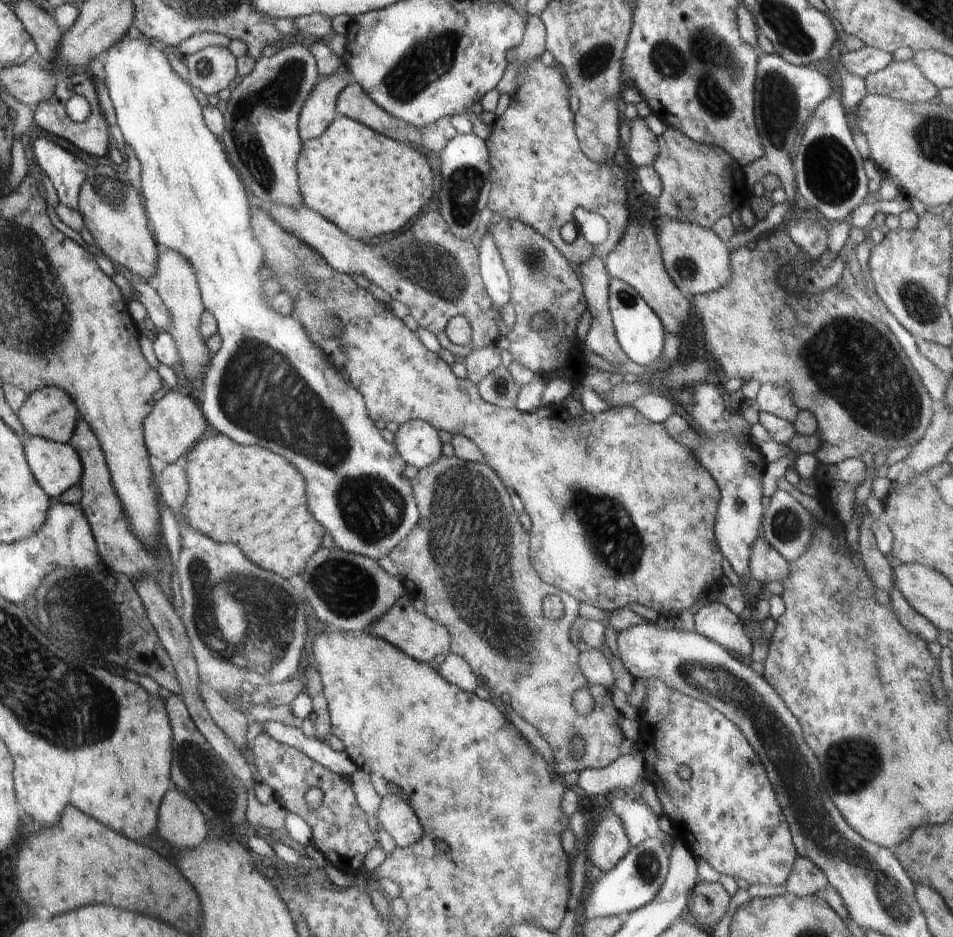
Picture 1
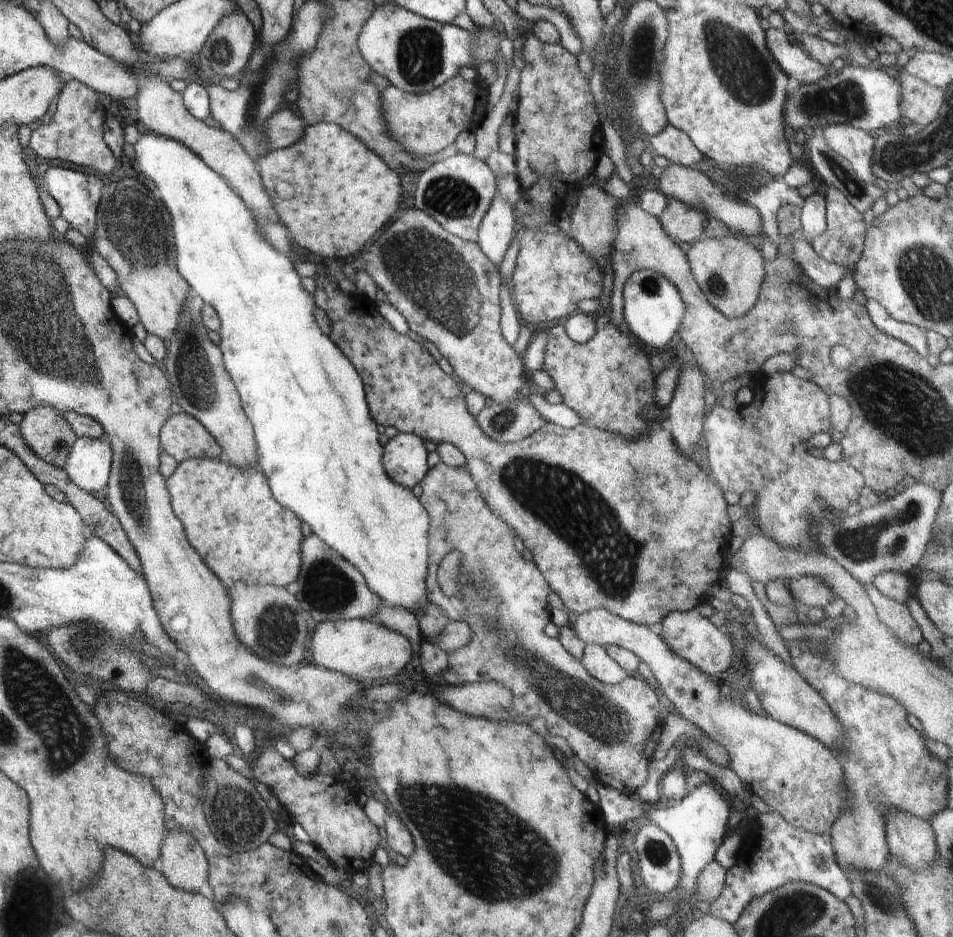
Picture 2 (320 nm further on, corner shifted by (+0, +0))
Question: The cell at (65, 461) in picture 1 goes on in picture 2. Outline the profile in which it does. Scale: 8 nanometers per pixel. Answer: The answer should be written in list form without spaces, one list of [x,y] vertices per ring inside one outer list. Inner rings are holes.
[[[103,433],[99,437],[80,437],[72,446],[62,469],[67,477],[86,492],[98,492],[110,480],[113,467],[111,438]]]

